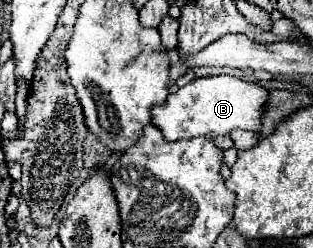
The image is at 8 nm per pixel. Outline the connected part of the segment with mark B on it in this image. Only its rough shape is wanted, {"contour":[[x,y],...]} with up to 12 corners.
{"contour":[[236,75],[194,79],[152,123],[168,141],[262,127],[270,93]]}

